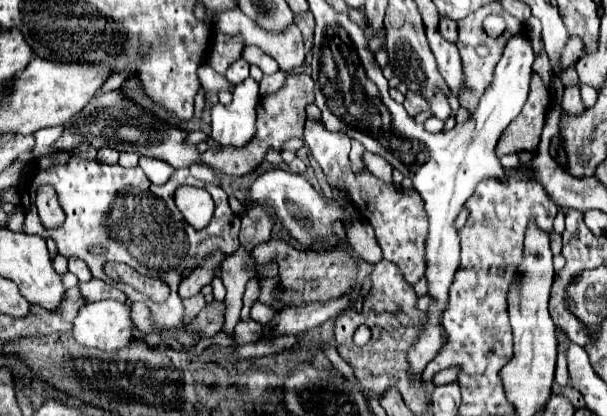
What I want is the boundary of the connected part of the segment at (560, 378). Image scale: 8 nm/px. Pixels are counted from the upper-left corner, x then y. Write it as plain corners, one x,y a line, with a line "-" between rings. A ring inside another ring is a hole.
565,338
559,340
559,360
557,360
557,370
555,370
555,382
559,386
569,384
569,372
567,372
567,358
565,358

